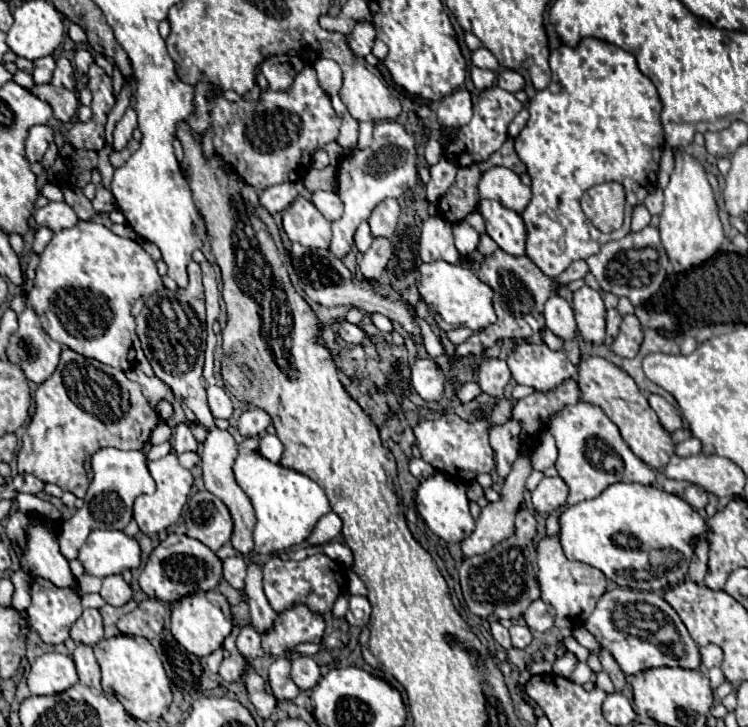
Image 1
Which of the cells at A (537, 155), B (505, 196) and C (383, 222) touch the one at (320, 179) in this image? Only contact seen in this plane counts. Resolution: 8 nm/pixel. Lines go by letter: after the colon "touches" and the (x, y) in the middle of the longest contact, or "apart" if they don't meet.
A: apart
B: apart
C: apart

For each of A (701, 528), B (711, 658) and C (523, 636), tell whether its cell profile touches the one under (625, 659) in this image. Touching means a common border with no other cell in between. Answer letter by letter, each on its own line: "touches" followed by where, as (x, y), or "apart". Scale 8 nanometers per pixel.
A: touches (637, 590)
B: touches (699, 657)
C: apart

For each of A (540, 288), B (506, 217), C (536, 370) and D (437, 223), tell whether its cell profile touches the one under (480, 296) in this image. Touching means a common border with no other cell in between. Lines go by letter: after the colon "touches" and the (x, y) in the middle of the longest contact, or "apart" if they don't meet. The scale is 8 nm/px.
A: touches (492, 297)
B: apart
C: apart
D: touches (442, 260)

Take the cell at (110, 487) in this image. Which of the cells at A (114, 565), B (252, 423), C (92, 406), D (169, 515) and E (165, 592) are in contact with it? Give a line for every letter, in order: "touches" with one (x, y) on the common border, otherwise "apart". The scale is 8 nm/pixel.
A: touches (92, 531)
B: apart
C: touches (115, 446)
D: touches (145, 494)
E: apart

